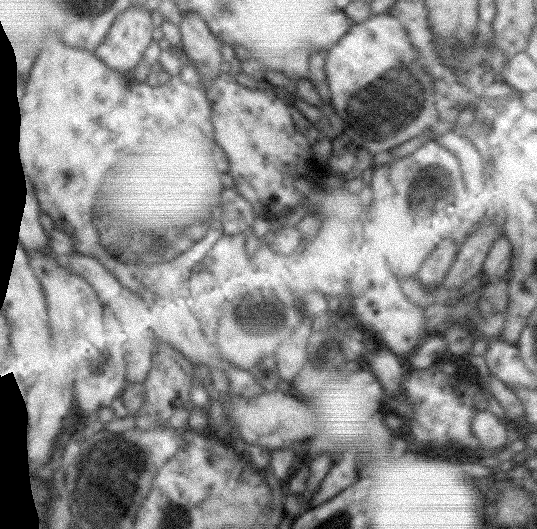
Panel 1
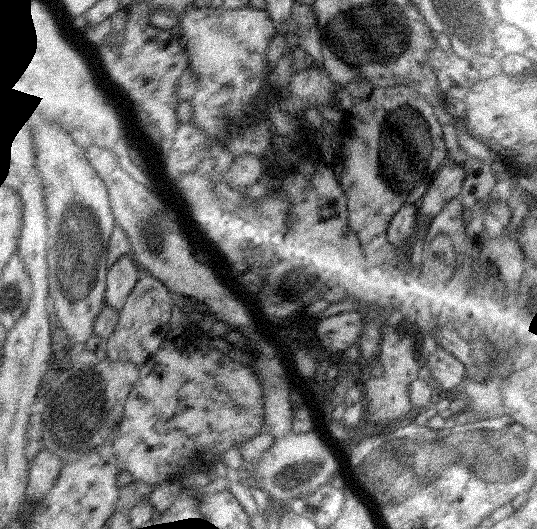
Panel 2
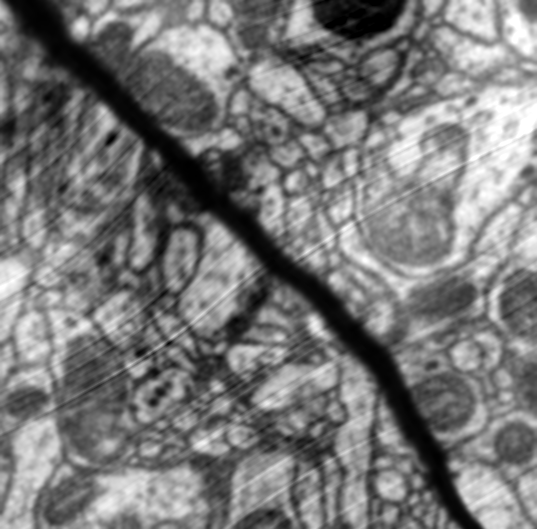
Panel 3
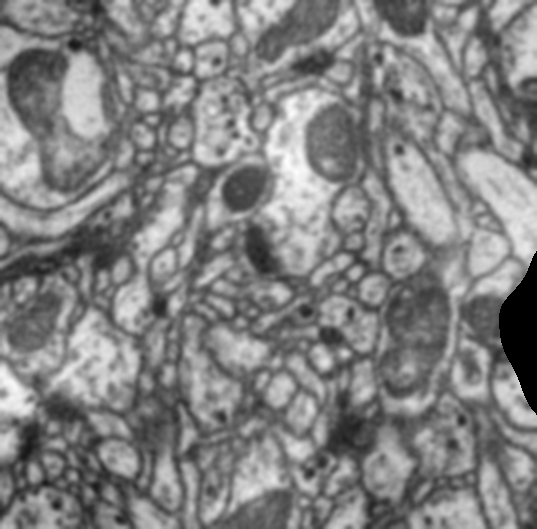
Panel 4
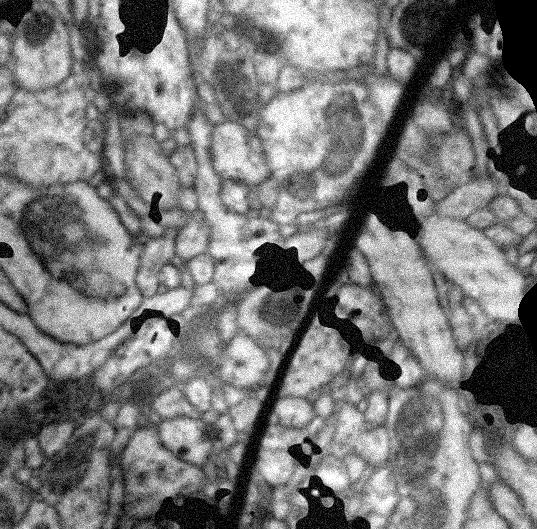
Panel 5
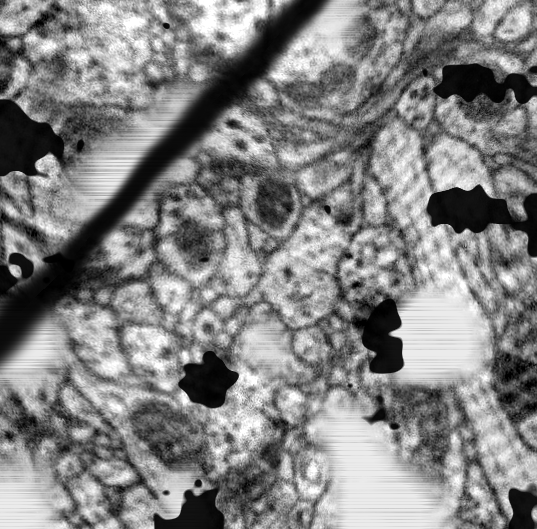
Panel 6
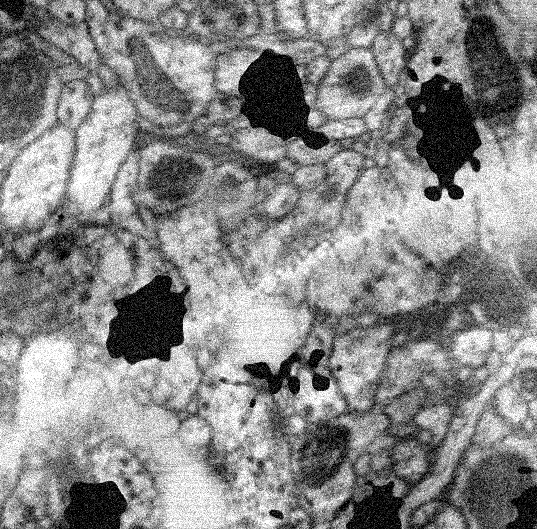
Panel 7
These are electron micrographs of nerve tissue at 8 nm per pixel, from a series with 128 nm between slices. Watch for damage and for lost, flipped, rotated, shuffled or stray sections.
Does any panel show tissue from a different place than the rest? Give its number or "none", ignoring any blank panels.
none

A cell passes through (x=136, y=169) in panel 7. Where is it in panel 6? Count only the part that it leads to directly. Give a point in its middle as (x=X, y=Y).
(x=375, y=206)

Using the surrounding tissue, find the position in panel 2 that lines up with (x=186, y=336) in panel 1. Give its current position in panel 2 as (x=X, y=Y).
(x=174, y=262)

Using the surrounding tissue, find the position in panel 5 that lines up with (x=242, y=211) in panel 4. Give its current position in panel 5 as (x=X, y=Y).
(x=278, y=340)

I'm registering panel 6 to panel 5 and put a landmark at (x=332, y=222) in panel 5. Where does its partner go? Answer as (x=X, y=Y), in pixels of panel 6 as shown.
(x=328, y=135)

